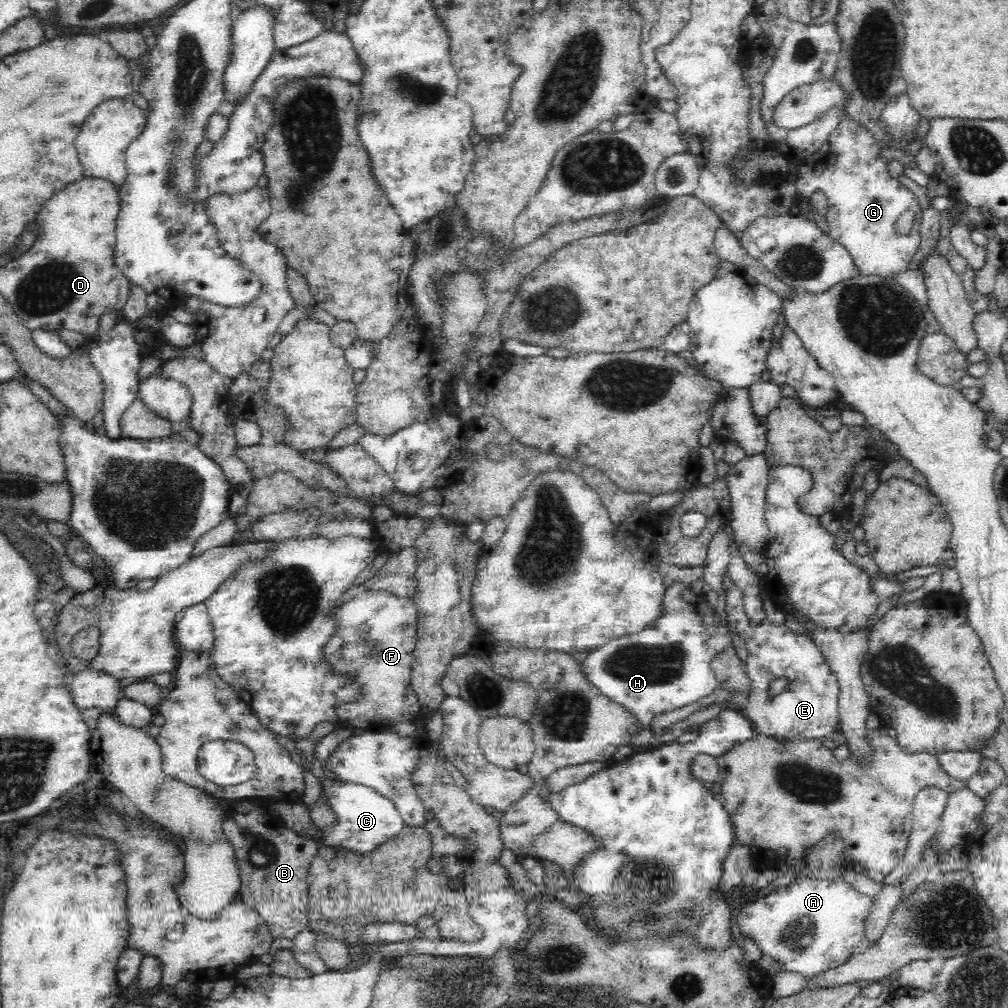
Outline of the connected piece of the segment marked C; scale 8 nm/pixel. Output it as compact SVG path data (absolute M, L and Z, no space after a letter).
M331 778L323 782L323 792L338 817L335 825L321 829L316 841L319 845L336 846L352 850L357 856L371 853L389 838L396 836L405 825L394 803L376 790L356 783L334 782Z

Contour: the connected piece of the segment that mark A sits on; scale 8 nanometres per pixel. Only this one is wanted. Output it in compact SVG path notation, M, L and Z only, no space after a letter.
M800 872L787 886L760 898L747 891L736 922L743 936L755 940L762 954L776 961L780 970L797 972L811 979L845 963L856 946L863 942L864 918L869 915L872 903L868 896L858 893L843 878L808 878L808 874Z

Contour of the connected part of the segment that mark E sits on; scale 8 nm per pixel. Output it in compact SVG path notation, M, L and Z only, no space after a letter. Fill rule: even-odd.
M727 566L721 584L725 595L726 624L744 640L747 650L747 661L744 665L745 674L750 679L750 688L748 698L746 698L746 718L754 725L756 732L765 737L783 740L802 735L804 739L819 739L824 742L827 734L836 732L839 728L839 685L820 649L810 640L810 637L802 633L796 634L784 625L769 624L767 620L760 625L752 625L745 613L743 592L732 582ZM778 678L788 680L788 686L784 692L772 697L769 694L770 682Z

